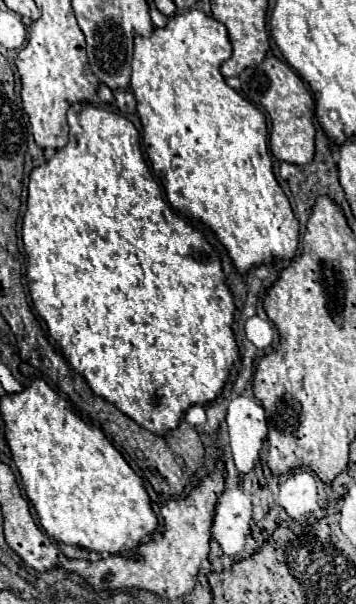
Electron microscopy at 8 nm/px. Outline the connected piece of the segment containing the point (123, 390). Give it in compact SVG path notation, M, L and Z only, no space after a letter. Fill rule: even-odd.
M75 102L69 112L69 142L57 150L45 164L39 168L33 168L29 176L29 196L27 196L27 210L23 216L23 228L21 238L27 252L27 282L29 292L33 298L33 306L41 314L41 318L47 322L49 334L55 338L61 352L67 356L69 364L75 372L83 374L93 392L107 402L115 404L123 414L133 418L139 426L163 434L167 430L177 428L179 420L183 418L185 410L193 404L205 404L219 396L223 390L223 384L229 376L231 366L239 358L239 348L235 344L235 336L231 330L233 324L233 294L229 286L225 284L225 274L221 266L221 254L219 250L205 238L205 234L195 228L187 218L177 214L169 202L163 198L163 192L159 184L155 182L143 152L139 144L139 132L133 126L131 120L127 120L119 112L105 110L101 106Z

